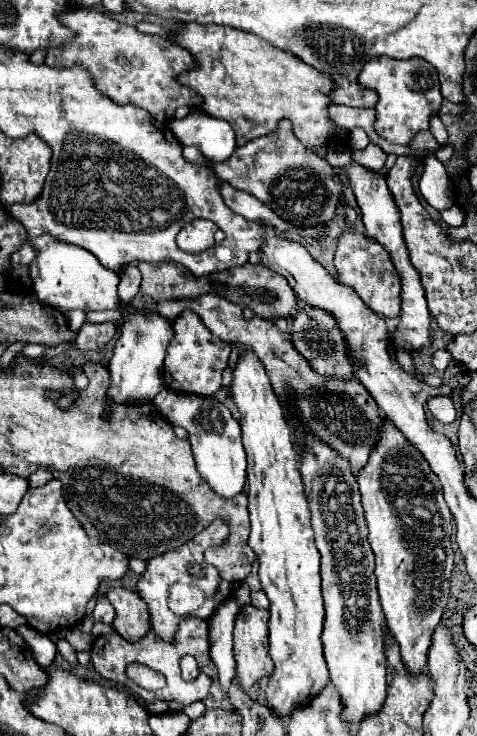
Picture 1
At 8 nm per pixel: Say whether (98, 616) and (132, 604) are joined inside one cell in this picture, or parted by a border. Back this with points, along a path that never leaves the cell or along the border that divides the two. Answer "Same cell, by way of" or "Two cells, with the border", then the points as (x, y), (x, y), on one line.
Two cells, with the border (106, 595), (116, 612), (115, 619), (113, 620), (112, 624)

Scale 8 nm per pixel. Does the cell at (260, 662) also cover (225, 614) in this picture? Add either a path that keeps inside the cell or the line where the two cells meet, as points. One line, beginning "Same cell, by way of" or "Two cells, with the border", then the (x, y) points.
Two cells, with the border (237, 675), (237, 665), (234, 657), (233, 648), (233, 630), (237, 614), (239, 613), (239, 610), (242, 607)

